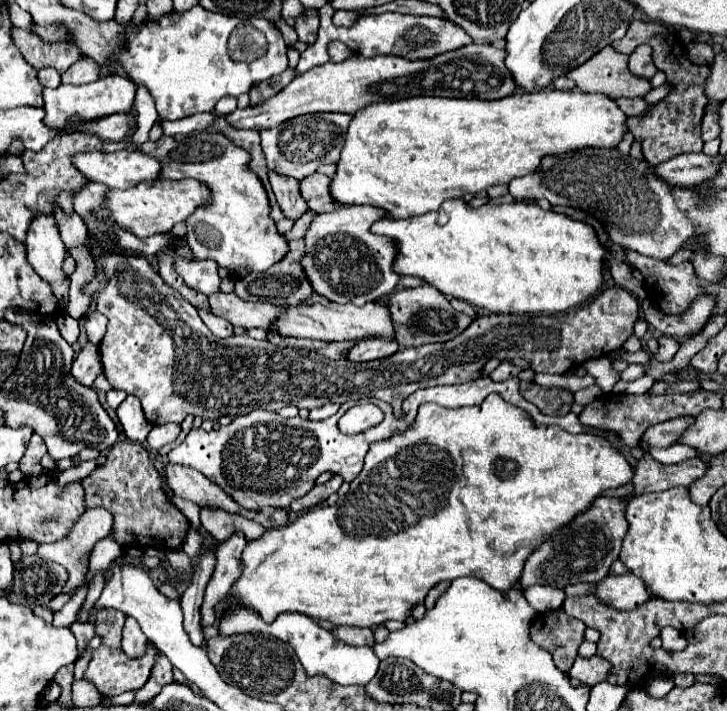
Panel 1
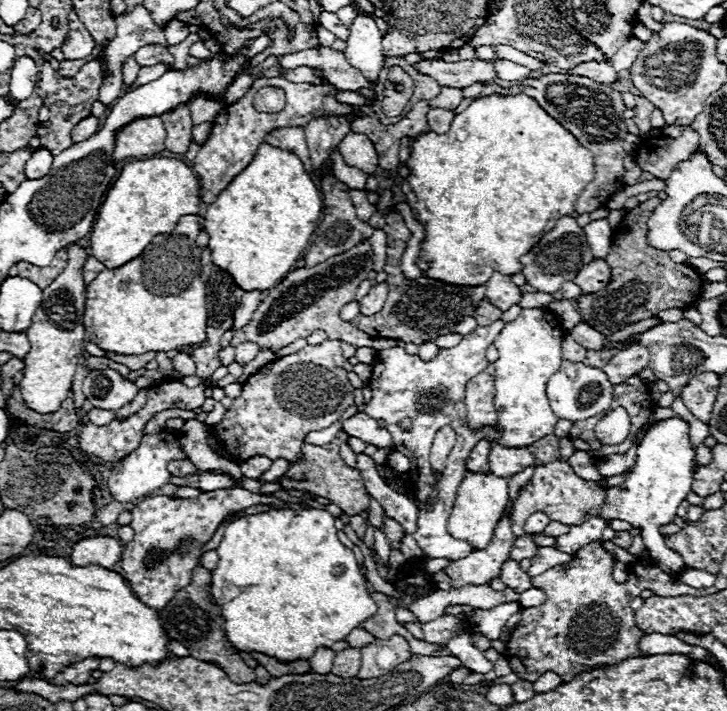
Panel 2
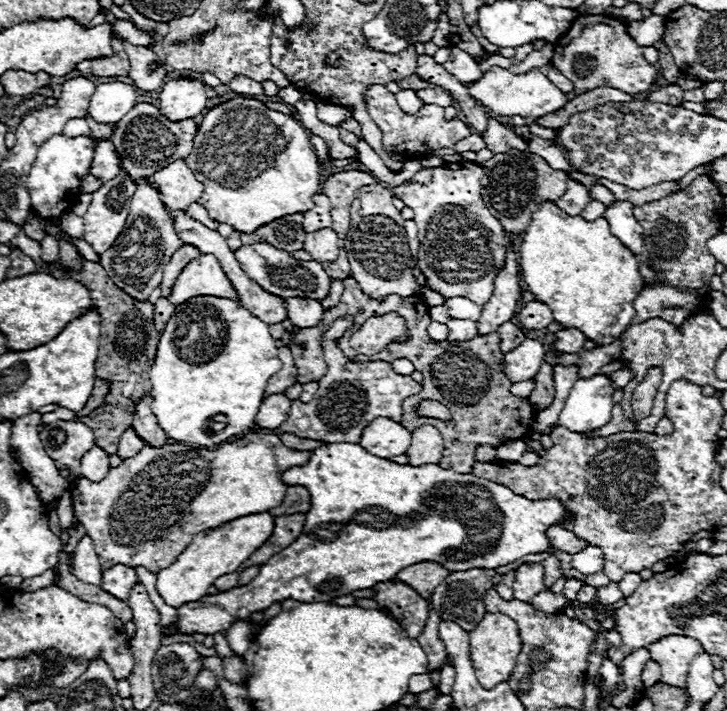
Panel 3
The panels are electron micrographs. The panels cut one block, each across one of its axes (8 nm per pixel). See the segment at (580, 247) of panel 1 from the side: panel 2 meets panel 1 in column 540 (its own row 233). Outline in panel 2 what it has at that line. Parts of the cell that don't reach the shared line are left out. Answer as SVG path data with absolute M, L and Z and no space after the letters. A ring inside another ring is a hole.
M262 142L254 160L204 212L204 230L210 236L212 262L226 268L244 290L264 292L276 286L310 246L322 210L322 192L314 184L312 174L306 172L302 160L290 150Z

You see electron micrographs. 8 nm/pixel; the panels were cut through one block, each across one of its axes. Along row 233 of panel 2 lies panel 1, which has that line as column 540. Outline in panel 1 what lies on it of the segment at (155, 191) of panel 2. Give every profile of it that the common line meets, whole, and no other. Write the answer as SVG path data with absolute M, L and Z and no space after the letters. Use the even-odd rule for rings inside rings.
M538 90L538 92L516 92L510 94L506 98L490 100L484 102L477 98L434 98L434 96L418 96L418 98L406 98L406 100L398 100L398 102L376 102L370 104L368 108L360 110L354 114L354 120L350 124L350 130L346 134L346 144L342 148L340 160L338 160L338 170L332 176L332 184L330 184L330 194L334 196L336 202L340 204L370 204L370 206L378 206L388 210L388 214L392 218L412 218L412 216L422 216L430 210L438 210L440 204L448 198L460 198L462 194L478 194L488 190L490 186L498 186L498 184L510 184L510 180L518 178L518 176L526 176L532 172L540 170L542 158L544 156L560 156L566 154L568 150L580 150L580 148L618 148L618 144L622 142L624 134L628 132L628 128L624 128L624 120L628 120L628 116L618 108L618 104L604 94L584 94L580 90L568 90L568 92L560 92L560 90Z

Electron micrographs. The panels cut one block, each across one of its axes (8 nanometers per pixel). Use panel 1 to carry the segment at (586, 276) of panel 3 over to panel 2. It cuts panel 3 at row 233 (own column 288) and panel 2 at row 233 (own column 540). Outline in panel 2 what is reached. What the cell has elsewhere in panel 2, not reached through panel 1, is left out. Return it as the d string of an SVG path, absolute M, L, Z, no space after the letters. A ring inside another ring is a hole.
M492 94L472 100L464 112L454 116L448 134L429 131L416 138L406 166L410 174L402 182L402 192L416 220L426 228L418 260L420 270L434 280L458 286L480 286L488 282L492 272L504 272L508 276L520 272L518 258L544 232L552 230L560 216L574 212L574 202L594 180L592 152L526 94ZM460 130L466 132L464 140L458 138Z

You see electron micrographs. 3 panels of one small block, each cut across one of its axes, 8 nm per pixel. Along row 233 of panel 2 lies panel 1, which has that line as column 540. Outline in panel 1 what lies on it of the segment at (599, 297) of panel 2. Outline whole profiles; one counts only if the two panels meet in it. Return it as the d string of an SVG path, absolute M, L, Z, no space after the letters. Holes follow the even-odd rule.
M554 610L534 618L530 626L530 638L554 658L554 664L568 672L578 656L578 646L584 642L584 622L568 618L566 612Z

